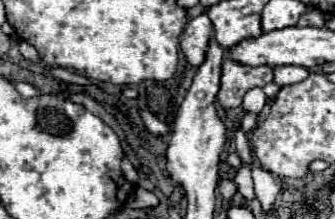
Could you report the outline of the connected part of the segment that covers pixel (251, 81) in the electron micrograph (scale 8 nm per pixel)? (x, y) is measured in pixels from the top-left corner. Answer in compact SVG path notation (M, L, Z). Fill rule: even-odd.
M226 57L222 63L222 81L220 81L220 91L218 91L218 103L224 109L240 107L242 97L248 89L264 87L266 83L272 81L272 77L274 75L272 75L270 65L248 67L248 65L242 65L242 63Z

